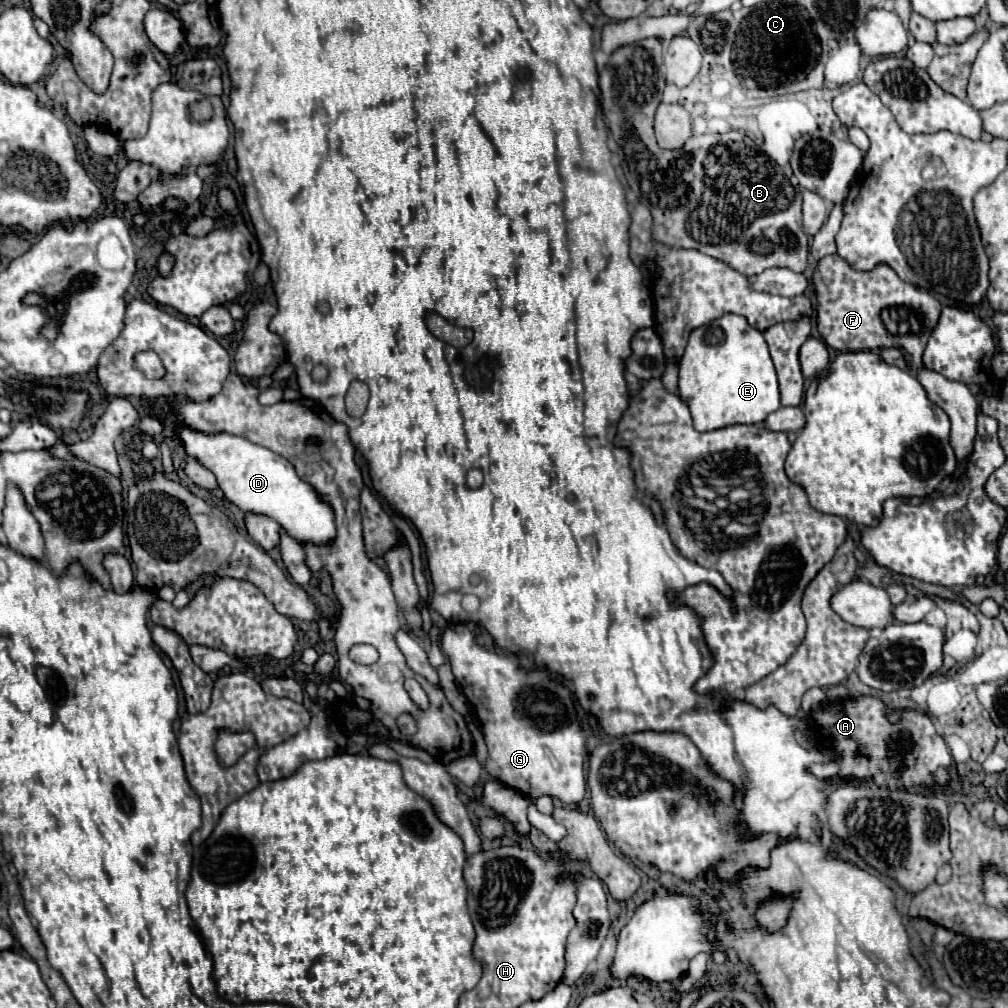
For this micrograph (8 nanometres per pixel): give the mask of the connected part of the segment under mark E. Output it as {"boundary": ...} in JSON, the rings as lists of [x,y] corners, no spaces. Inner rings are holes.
{"boundary":[[[724,314],[714,322],[692,330],[684,356],[680,360],[678,392],[686,406],[690,408],[692,422],[698,432],[716,430],[730,424],[760,424],[768,414],[780,408],[776,370],[768,354],[766,340],[760,330],[750,326],[748,320],[738,314]]]}

